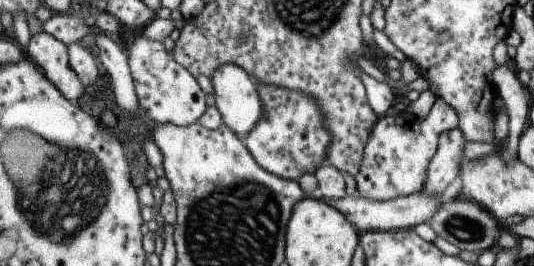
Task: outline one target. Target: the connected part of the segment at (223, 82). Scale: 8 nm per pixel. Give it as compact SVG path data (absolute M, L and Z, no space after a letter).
M229 63L219 65L208 78L213 90L214 105L222 123L243 139L248 130L262 117L261 105L252 78L238 66Z

